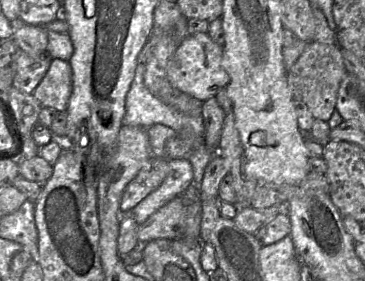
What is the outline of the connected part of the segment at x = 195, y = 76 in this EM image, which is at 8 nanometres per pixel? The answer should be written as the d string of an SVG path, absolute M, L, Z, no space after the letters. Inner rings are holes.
M208 32L188 34L168 63L168 79L176 89L204 102L229 83L229 75L222 66L222 56L223 46L214 42Z

